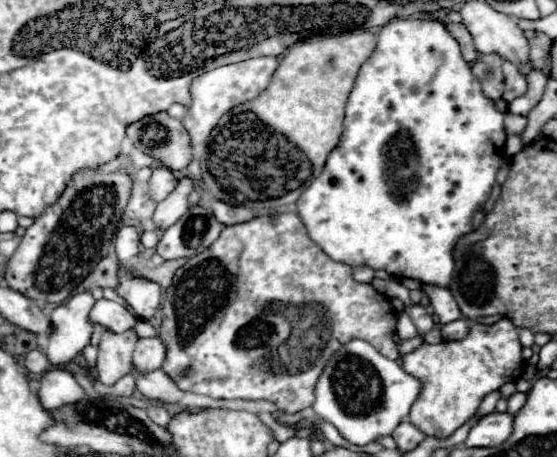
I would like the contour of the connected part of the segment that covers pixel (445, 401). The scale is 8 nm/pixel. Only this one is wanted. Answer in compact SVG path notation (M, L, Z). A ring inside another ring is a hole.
M501 319L495 325L473 323L471 333L461 341L441 341L437 345L423 343L415 351L403 355L401 367L423 385L421 395L411 407L409 421L425 435L449 437L477 413L487 393L523 375L525 363L521 349L517 327L509 319Z

